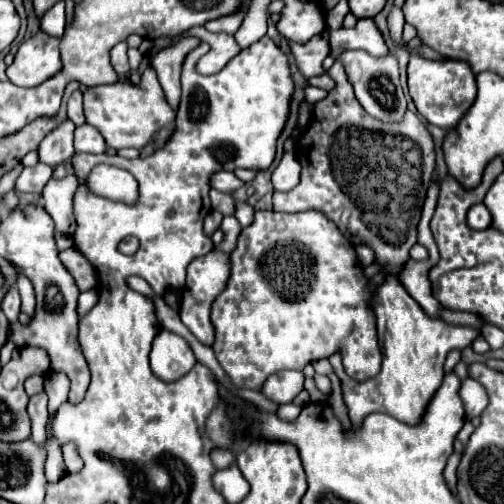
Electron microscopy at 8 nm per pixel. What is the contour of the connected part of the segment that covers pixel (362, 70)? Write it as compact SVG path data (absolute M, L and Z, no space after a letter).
M348 50L338 56L338 60L344 64L346 74L350 84L354 86L356 98L364 106L364 110L384 122L394 122L400 120L406 112L406 98L400 88L400 70L398 70L398 60L394 54L386 54L382 58L368 56L368 52L362 50Z

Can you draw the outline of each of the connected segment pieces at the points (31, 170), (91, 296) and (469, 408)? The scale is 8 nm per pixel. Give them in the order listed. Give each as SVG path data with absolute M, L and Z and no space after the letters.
M38 162L36 166L26 166L16 180L16 188L20 192L42 192L50 176L52 176L52 168L48 168L48 164Z
M91 289L81 292L78 297L77 313L79 317L86 315L98 302L99 294L96 290Z
M472 378L462 380L460 398L462 398L462 402L464 402L464 410L466 410L466 416L468 416L468 418L480 416L482 410L486 408L486 404L488 404L488 396L486 396L484 386L480 386L480 384L478 384L476 380L472 380Z

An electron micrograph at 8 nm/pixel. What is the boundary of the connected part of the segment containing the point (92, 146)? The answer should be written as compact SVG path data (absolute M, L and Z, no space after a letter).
M82 124L74 132L74 148L76 152L102 154L106 150L106 142L96 128L92 128L90 124Z

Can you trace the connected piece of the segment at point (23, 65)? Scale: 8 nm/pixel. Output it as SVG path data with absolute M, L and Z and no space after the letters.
M38 30L20 44L6 76L22 88L34 88L56 72L60 72L60 38Z

